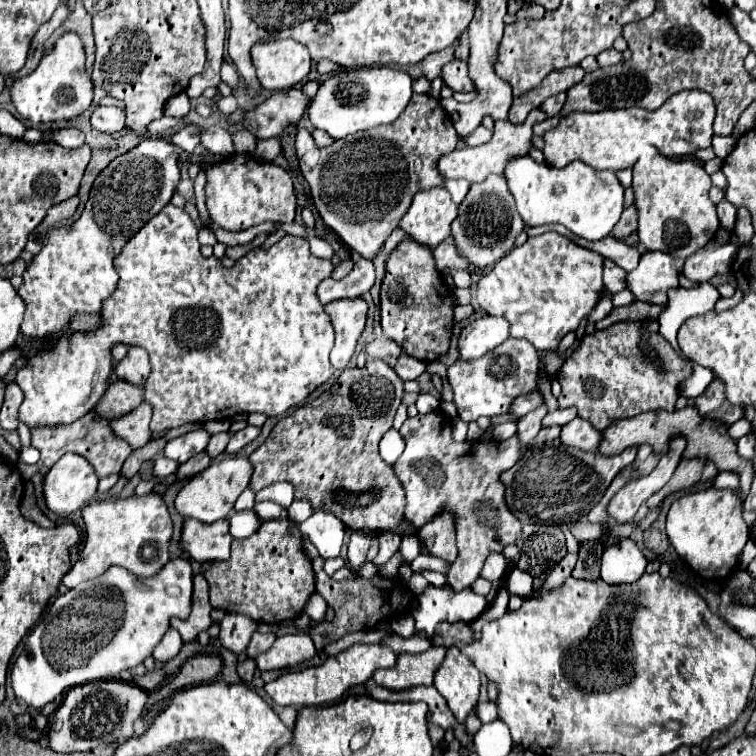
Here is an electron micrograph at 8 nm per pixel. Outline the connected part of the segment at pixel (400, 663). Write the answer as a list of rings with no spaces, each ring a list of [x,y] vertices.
[[[431,647],[419,655],[403,653],[397,657],[395,667],[375,671],[373,679],[377,685],[393,691],[403,691],[417,685],[431,685],[433,675],[445,657],[445,651],[445,647]]]

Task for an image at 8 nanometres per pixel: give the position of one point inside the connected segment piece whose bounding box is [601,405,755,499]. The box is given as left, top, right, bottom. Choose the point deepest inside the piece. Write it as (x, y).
(705, 438)

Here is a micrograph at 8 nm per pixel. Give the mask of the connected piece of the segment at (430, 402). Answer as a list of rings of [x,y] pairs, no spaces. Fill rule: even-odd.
[[[421,393],[419,395],[419,399],[417,399],[419,413],[429,413],[429,411],[433,411],[437,407],[439,407],[439,401],[437,401],[435,395],[431,395],[431,393]]]

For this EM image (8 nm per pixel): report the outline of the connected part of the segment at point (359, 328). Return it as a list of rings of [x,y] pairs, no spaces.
[[[361,297],[353,299],[337,299],[325,305],[325,313],[329,315],[335,329],[335,345],[331,349],[331,365],[335,369],[345,369],[351,355],[355,353],[357,341],[365,331],[369,305]]]

